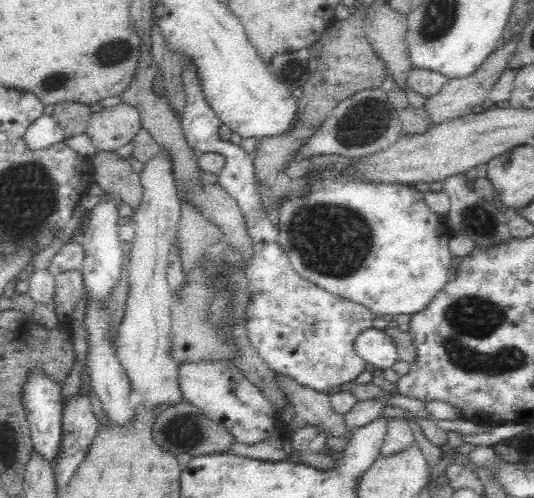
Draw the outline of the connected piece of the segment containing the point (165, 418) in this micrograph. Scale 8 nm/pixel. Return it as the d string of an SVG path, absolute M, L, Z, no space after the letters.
M185 400L159 412L152 426L152 435L159 446L174 455L187 452L193 457L207 453L230 452L231 445L234 443L234 436L225 428L225 425L207 418L200 408Z

